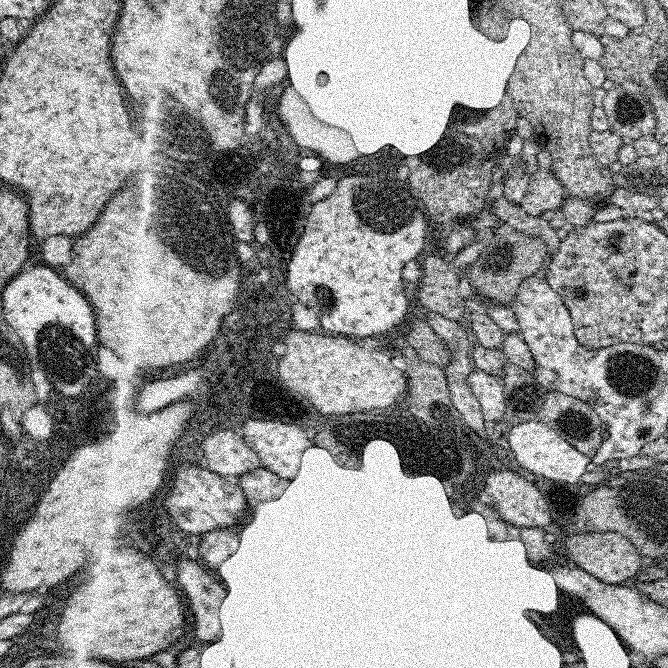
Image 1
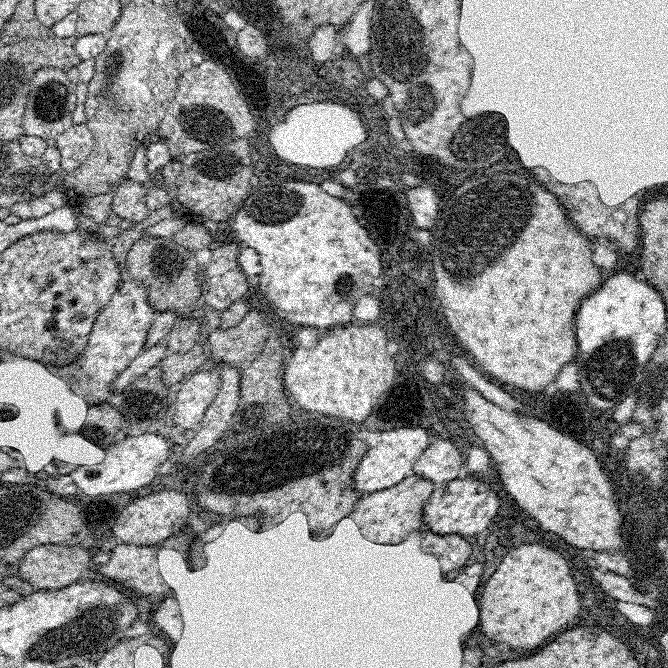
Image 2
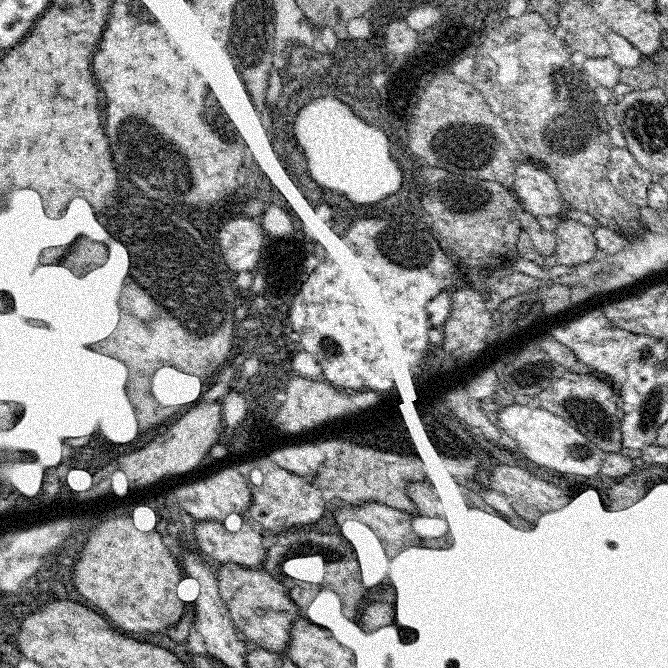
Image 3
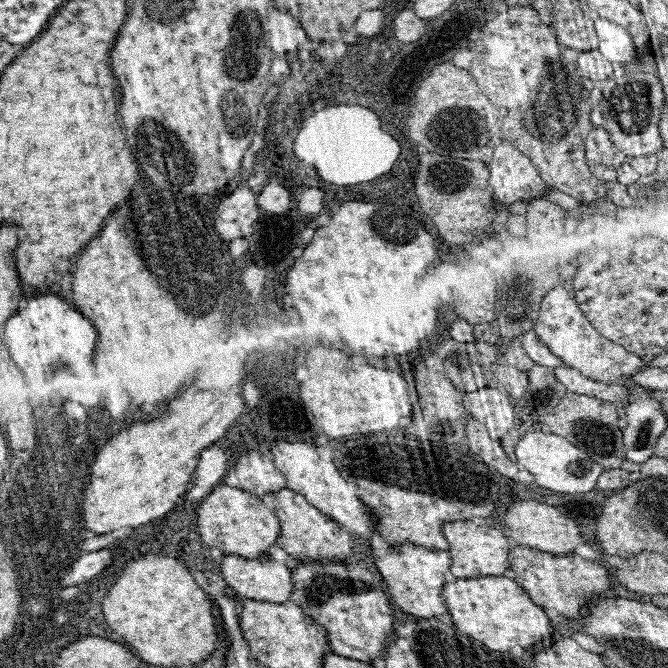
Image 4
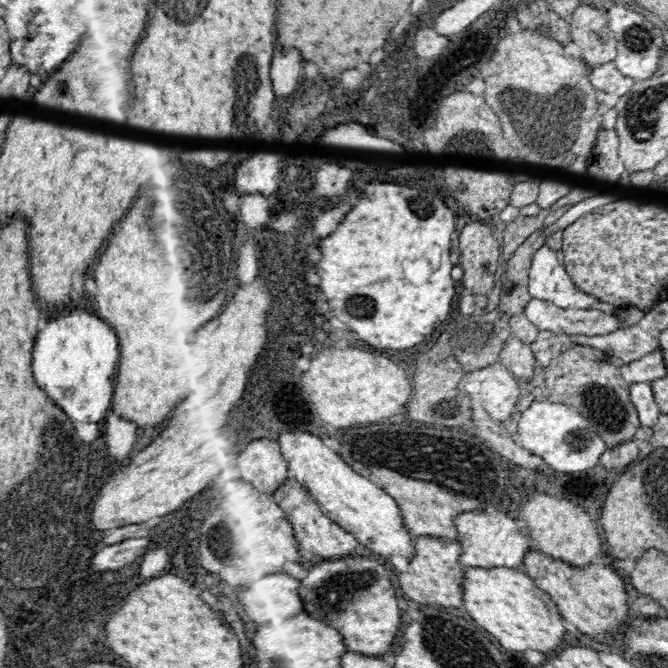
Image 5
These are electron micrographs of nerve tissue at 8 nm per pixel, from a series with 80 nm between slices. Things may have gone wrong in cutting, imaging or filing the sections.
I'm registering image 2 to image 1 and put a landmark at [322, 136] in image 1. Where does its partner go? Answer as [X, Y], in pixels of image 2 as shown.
[334, 144]

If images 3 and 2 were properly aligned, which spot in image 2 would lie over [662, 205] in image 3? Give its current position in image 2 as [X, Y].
[44, 169]

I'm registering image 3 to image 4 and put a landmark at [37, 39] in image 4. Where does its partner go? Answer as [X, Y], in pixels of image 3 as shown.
[22, 52]

